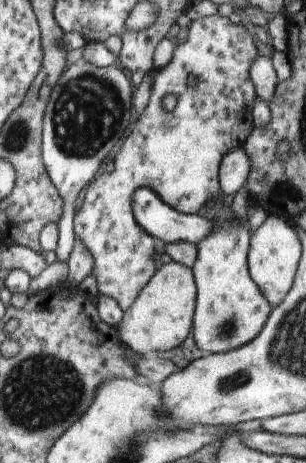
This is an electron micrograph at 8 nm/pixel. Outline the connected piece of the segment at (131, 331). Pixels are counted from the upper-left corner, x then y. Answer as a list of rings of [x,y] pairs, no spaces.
[[[170,261],[155,270],[134,302],[123,310],[116,325],[119,340],[138,355],[151,355],[178,346],[190,336],[195,307],[195,284],[191,268]]]

